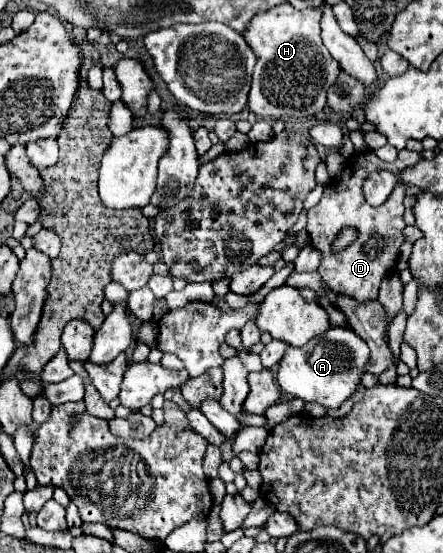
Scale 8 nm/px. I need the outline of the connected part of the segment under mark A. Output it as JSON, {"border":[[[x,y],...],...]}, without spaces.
{"border":[[[333,328],[323,338],[313,338],[307,346],[285,352],[277,370],[277,384],[283,392],[305,402],[317,402],[325,408],[339,408],[343,400],[357,392],[365,364],[369,362],[367,344],[347,328]]]}

